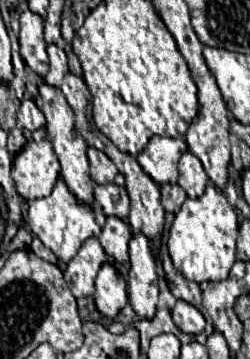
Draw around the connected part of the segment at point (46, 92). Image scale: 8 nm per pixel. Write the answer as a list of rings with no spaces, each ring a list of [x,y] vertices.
[[[47,83],[39,85],[39,95],[41,95],[41,111],[47,119],[47,139],[53,143],[53,149],[59,157],[61,163],[61,177],[69,185],[71,193],[81,201],[81,203],[93,203],[93,179],[89,177],[89,163],[87,163],[87,143],[85,139],[75,131],[75,117],[73,111],[59,87],[51,87]]]

